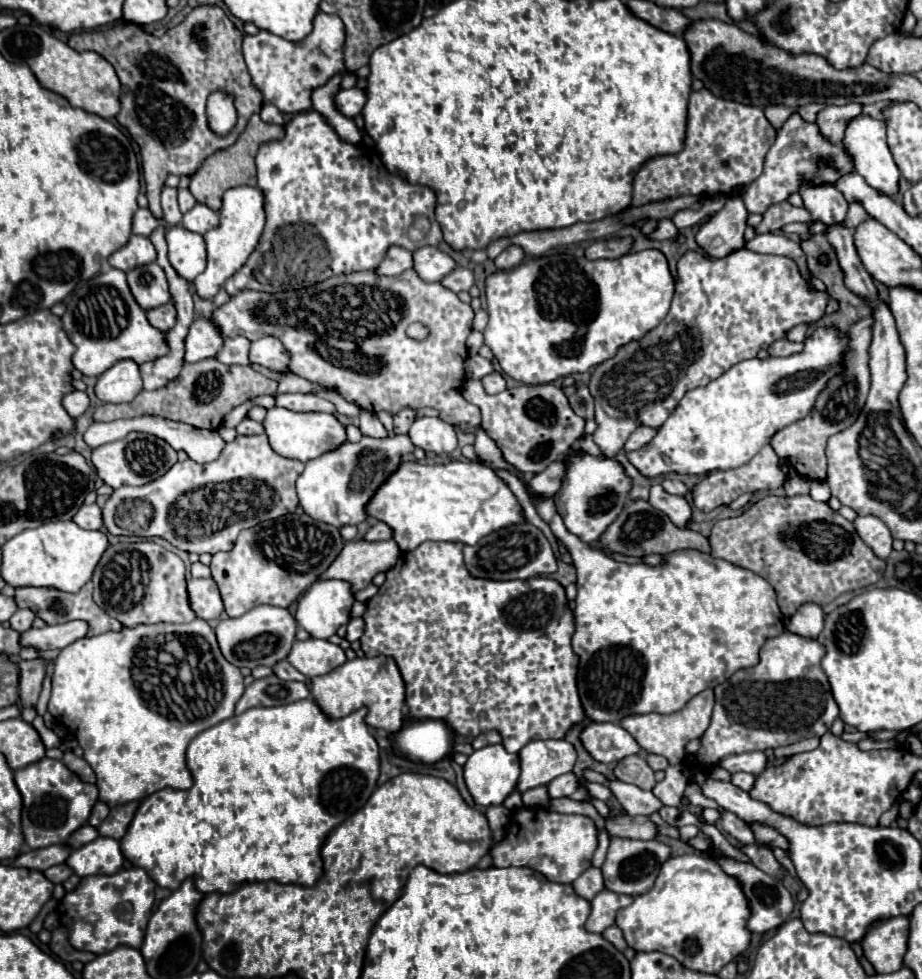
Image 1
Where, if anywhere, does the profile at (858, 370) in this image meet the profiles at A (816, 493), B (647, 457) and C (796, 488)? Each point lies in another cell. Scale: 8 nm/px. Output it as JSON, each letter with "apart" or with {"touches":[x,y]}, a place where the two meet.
{"A":{"touches":[818,479]},"B":{"touches":[821,391]},"C":{"touches":[803,476]}}

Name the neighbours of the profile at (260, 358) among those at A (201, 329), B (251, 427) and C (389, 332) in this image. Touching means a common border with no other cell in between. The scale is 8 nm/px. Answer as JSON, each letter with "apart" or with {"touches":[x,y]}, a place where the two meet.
{"A":"apart","B":"apart","C":{"touches":[282,345]}}

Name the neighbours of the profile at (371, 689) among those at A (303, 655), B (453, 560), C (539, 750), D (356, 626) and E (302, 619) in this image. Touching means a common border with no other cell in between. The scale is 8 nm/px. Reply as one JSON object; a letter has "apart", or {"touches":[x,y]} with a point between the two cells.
{"A":{"touches":[329,671]},"B":{"touches":[400,674]},"C":"apart","D":"apart","E":"apart"}

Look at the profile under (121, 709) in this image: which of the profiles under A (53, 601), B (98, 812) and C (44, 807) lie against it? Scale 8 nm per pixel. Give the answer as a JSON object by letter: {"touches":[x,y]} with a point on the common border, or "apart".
{"A":{"touches":[104,632]},"B":{"touches":[104,803]},"C":{"touches":[98,791]}}

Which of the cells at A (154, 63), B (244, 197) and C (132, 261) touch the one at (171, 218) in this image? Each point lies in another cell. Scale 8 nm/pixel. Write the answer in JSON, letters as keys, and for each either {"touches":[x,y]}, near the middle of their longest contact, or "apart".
{"A":{"touches":[159,202]},"B":"apart","C":"apart"}

